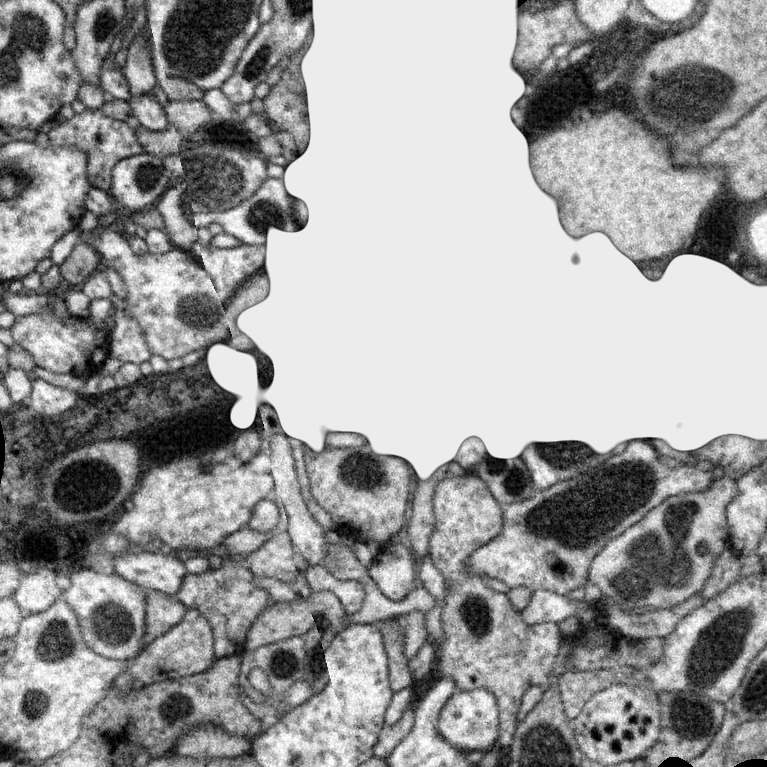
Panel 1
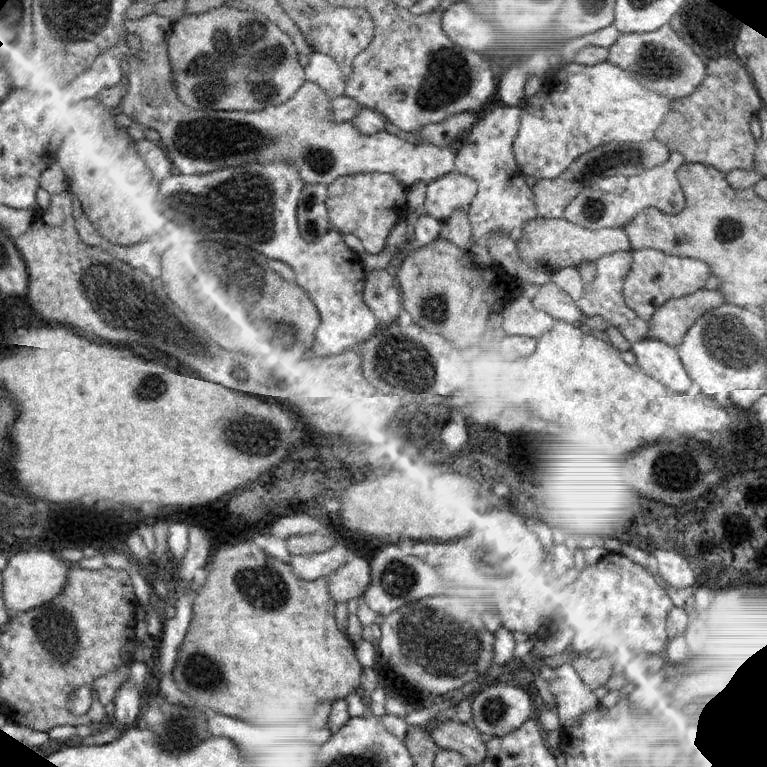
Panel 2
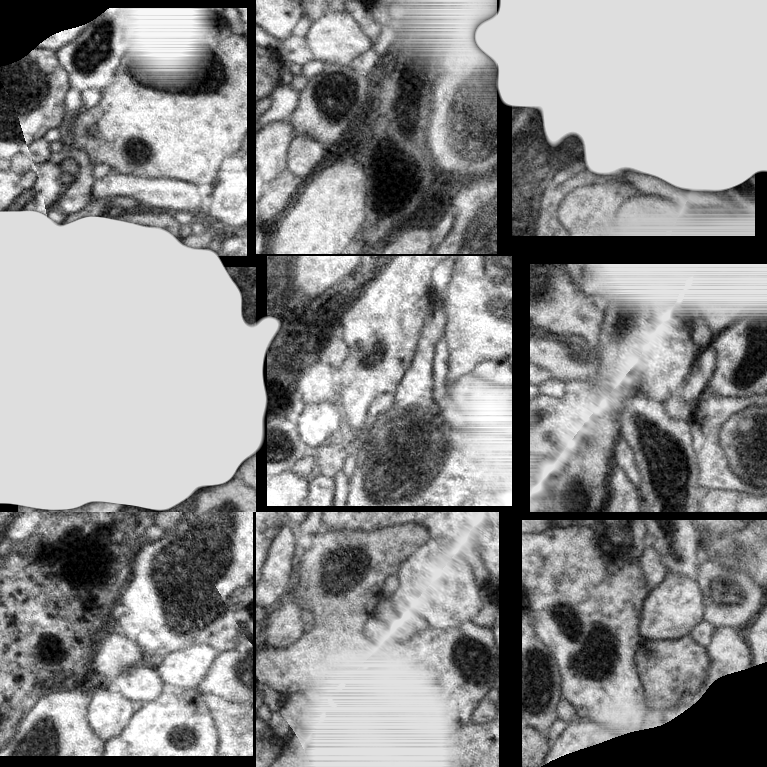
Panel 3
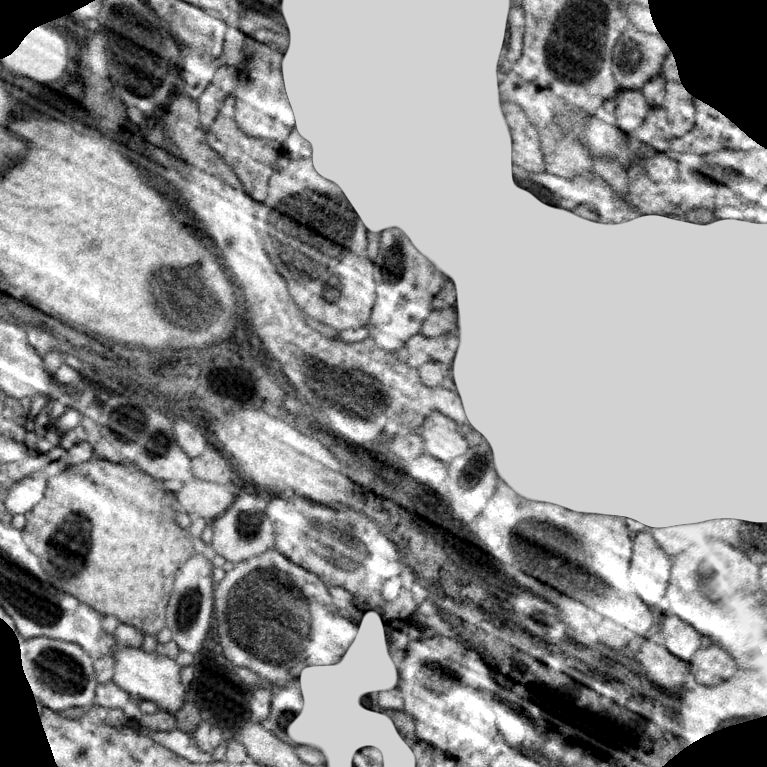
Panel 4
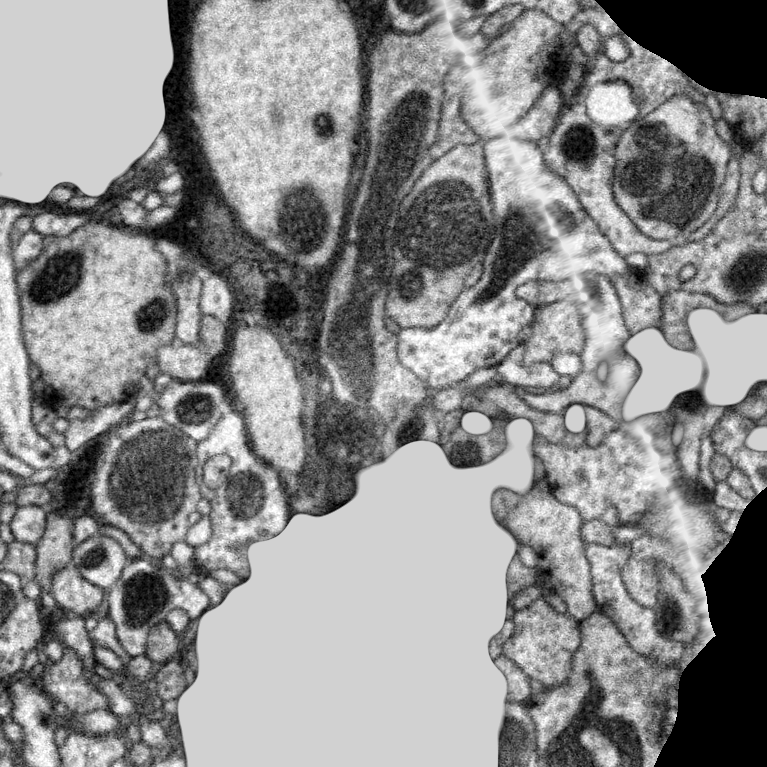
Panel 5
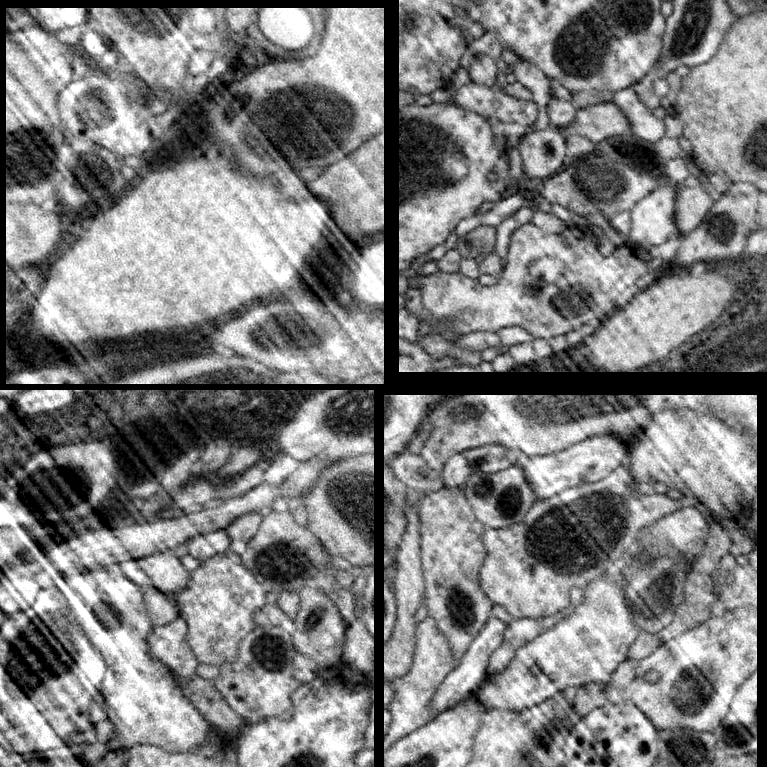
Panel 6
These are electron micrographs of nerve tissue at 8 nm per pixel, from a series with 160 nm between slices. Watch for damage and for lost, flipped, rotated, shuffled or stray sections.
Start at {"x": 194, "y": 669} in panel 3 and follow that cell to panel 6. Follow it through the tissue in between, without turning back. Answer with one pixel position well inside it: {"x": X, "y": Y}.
{"x": 163, "y": 572}

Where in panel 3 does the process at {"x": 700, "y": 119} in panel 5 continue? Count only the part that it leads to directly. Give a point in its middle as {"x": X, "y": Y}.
{"x": 756, "y": 441}

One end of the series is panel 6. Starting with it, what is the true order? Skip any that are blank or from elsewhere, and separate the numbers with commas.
6, 1, 2, 5, 4, 3

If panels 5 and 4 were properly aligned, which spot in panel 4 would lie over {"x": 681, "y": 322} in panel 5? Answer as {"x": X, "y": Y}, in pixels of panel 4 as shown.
{"x": 562, "y": 132}

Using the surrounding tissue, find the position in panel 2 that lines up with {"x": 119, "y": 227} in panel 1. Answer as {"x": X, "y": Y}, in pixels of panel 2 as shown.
{"x": 535, "y": 679}

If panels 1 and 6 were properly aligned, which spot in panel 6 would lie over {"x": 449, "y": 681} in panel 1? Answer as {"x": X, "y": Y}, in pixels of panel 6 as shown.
{"x": 441, "y": 705}

